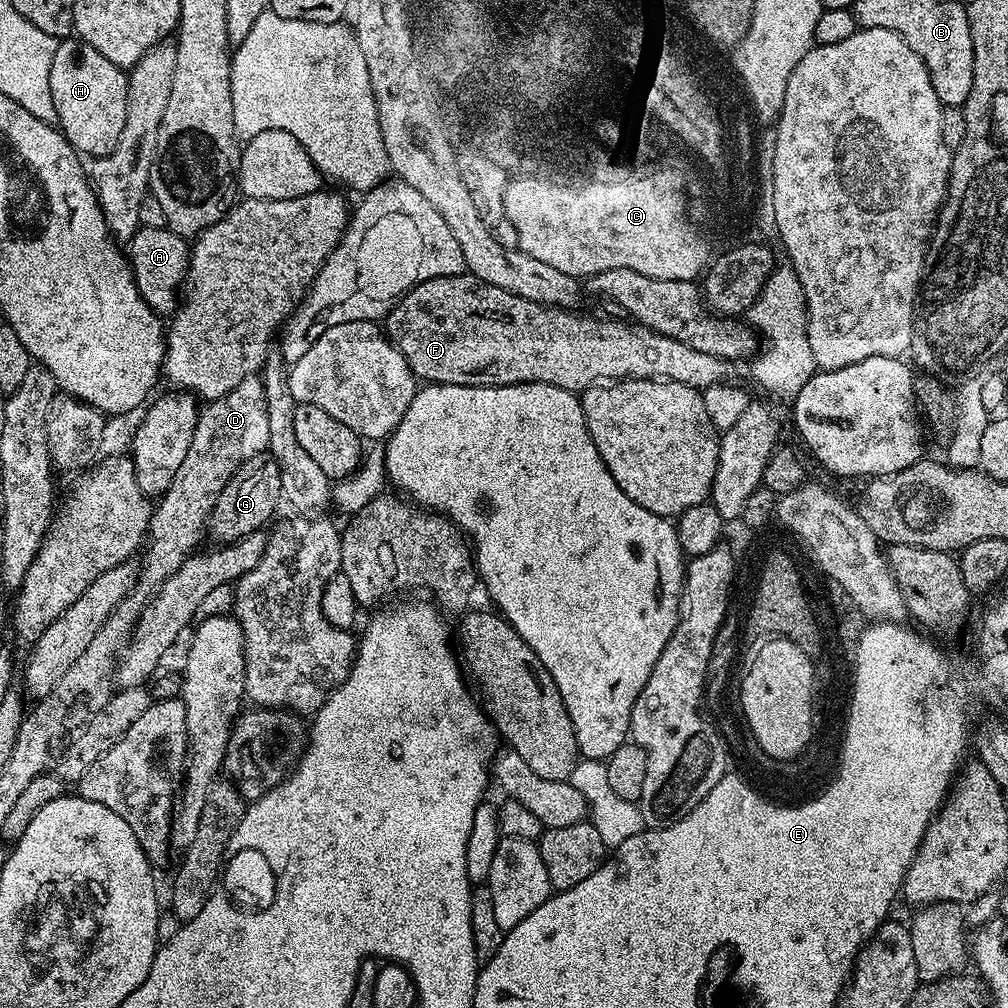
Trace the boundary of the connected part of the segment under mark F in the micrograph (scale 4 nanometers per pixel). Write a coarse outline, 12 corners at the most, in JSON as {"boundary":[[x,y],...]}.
{"boundary":[[477,276],[413,285],[386,335],[417,381],[701,390],[733,365]]}

